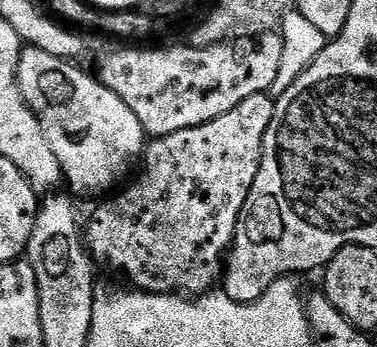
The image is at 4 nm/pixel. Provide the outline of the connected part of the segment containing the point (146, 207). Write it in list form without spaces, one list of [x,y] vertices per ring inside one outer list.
[[[268,93],[250,95],[250,99],[242,99],[234,111],[210,119],[210,123],[151,138],[142,154],[144,170],[137,175],[136,182],[125,184],[116,193],[121,192],[117,197],[112,195],[101,200],[88,225],[86,221],[86,244],[93,258],[117,269],[132,284],[129,286],[141,293],[199,295],[213,292],[221,284],[240,212],[260,170],[266,131],[275,110],[275,100]]]

